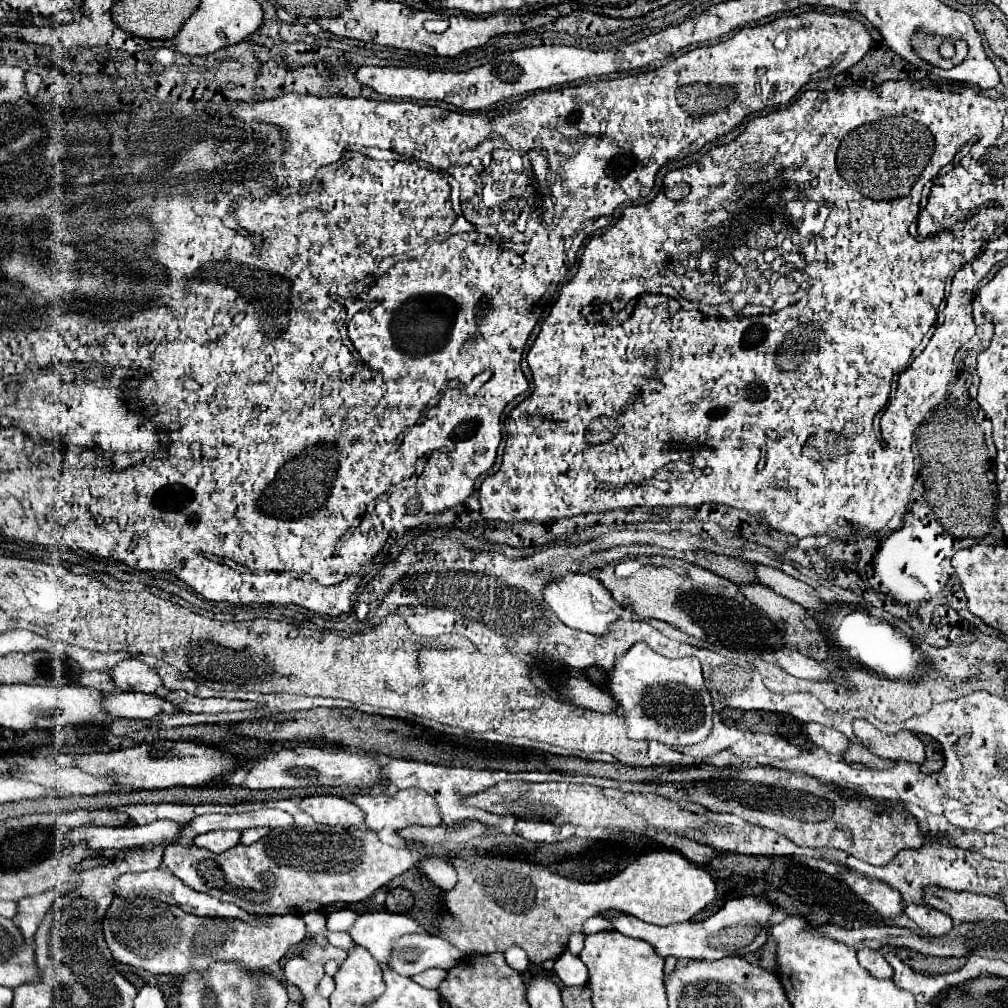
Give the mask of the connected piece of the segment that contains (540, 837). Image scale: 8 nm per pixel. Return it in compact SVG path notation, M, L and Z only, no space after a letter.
M518 820L516 832L532 842L562 842L570 838L576 832L574 824L554 824L554 822L542 822L542 820Z

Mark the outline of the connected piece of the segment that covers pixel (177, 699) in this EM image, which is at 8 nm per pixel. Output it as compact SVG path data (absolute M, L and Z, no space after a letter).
M166 692L164 700L172 702L182 712L236 712L236 710L254 710L256 702L238 702L226 698L198 698L188 692Z

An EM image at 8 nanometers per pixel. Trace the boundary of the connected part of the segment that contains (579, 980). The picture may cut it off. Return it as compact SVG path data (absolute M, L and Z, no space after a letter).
M566 950L562 956L556 958L556 962L554 962L554 974L564 982L564 986L576 986L576 984L582 986L582 984L588 982L586 966L570 950Z

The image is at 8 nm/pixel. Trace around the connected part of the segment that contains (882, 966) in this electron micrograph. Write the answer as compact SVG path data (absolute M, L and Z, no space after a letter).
M862 948L858 950L858 960L864 968L868 968L876 978L892 978L894 968L886 962L882 950L872 950L872 948Z

